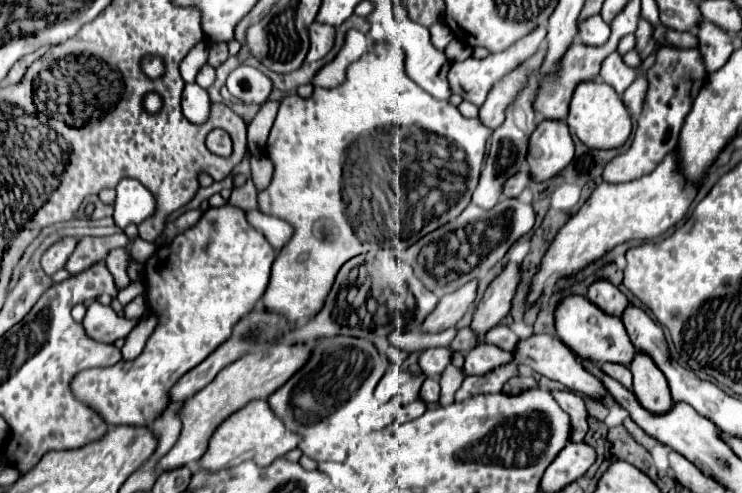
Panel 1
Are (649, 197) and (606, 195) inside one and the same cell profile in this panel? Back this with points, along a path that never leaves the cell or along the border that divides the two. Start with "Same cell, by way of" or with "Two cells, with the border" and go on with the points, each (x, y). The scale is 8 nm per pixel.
Same cell, by way of (632, 204), (619, 196)

